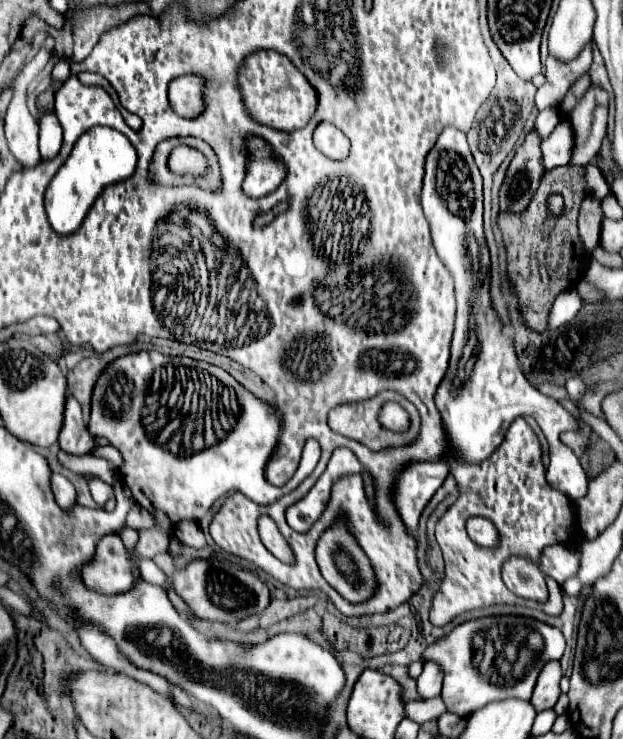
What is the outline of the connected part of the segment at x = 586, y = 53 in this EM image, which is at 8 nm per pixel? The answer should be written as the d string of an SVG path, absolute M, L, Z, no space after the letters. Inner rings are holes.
M586 44L586 48L570 62L562 62L554 56L546 58L546 82L536 92L536 106L538 110L544 110L548 106L558 104L568 88L590 70L592 64L592 44Z

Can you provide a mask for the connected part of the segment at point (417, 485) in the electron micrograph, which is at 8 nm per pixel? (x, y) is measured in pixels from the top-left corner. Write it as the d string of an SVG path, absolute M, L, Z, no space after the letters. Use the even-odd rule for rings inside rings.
M414 462L400 472L394 492L394 504L410 534L418 532L418 520L424 506L442 486L450 468L446 462Z

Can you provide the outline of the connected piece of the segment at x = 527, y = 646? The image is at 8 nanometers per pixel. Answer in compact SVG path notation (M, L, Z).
M492 616L456 626L424 650L422 662L436 662L442 668L442 700L448 712L466 718L494 700L530 700L540 670L550 660L560 660L564 648L566 642L558 628L524 616Z

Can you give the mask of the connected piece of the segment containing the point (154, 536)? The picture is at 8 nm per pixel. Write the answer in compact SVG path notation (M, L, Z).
M144 530L144 532L140 532L140 538L138 538L138 544L134 550L138 554L142 554L144 558L154 558L156 554L166 552L168 544L170 544L170 540L162 530Z

